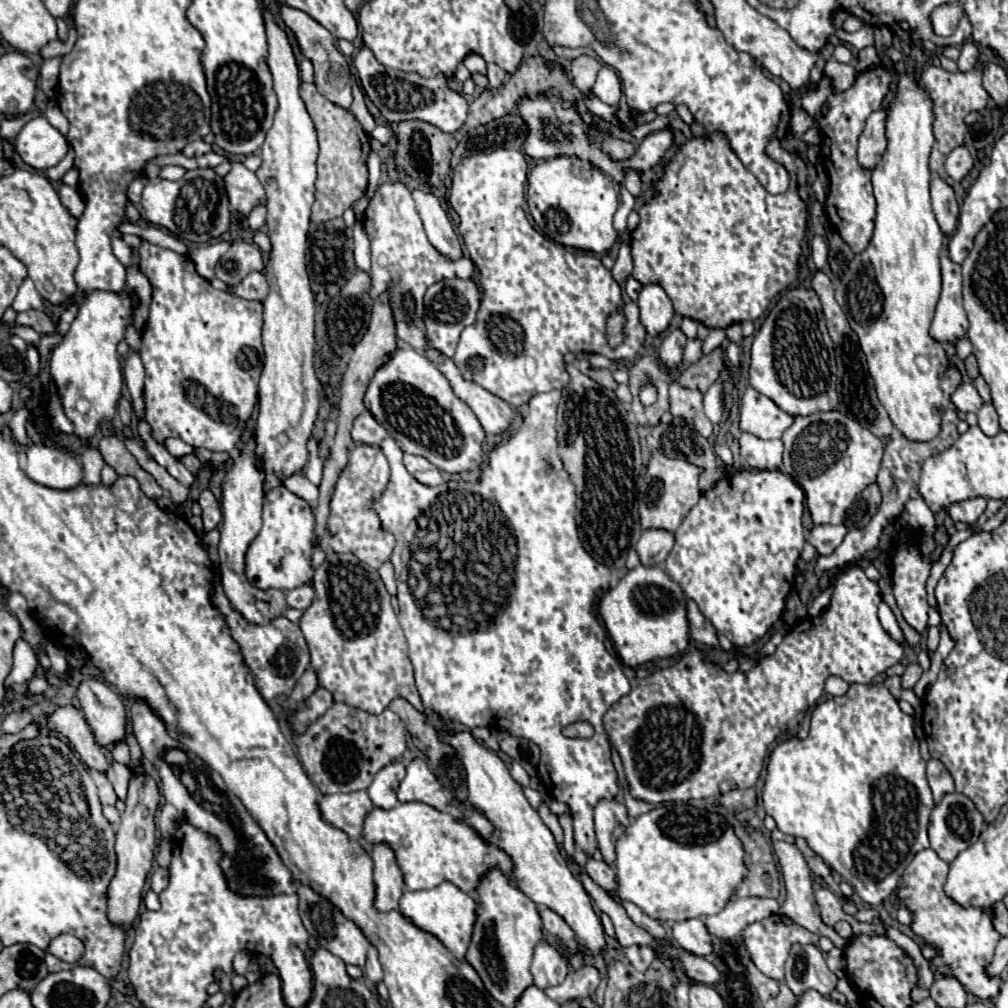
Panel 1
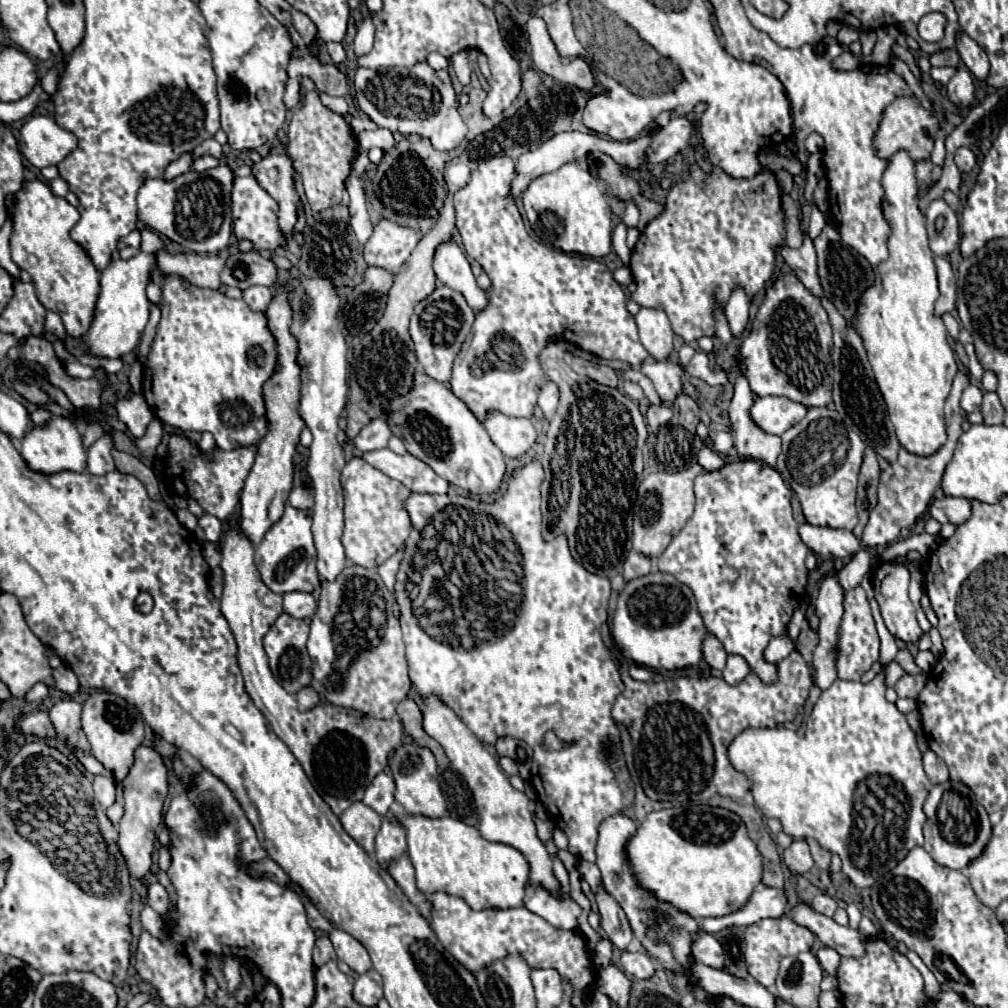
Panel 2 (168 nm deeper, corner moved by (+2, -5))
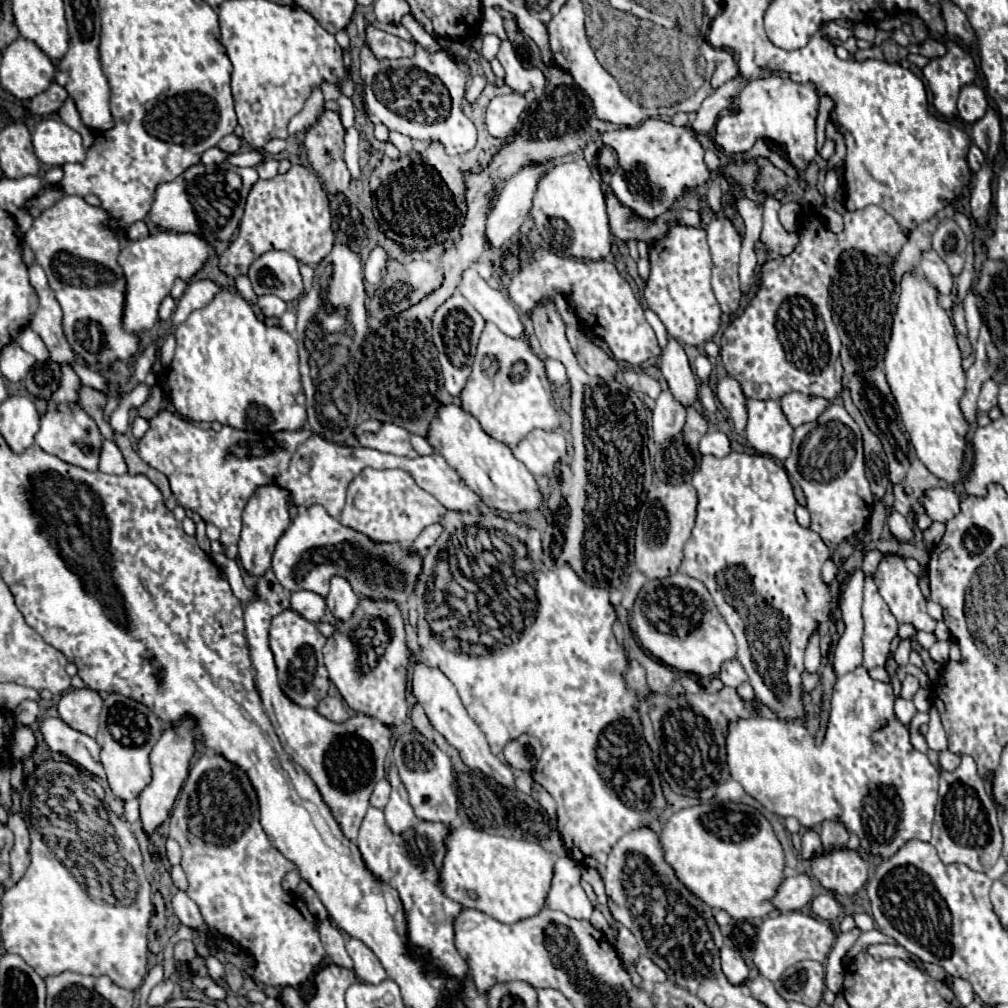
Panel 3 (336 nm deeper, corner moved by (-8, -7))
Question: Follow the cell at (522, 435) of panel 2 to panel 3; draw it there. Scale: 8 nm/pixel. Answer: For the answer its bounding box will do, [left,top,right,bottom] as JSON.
[512,431,566,475]

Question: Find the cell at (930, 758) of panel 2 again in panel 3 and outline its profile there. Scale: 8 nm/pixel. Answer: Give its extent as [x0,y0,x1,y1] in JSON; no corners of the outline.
[940,751,960,771]

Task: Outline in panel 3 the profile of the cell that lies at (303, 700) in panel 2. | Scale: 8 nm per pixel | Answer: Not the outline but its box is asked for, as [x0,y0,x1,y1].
[316,697,348,723]

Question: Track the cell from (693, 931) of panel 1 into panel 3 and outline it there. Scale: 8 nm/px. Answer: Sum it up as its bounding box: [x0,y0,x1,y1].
[720,945,748,985]

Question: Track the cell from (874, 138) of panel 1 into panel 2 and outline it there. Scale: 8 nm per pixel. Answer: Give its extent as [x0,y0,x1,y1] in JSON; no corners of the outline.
[876,97,944,159]

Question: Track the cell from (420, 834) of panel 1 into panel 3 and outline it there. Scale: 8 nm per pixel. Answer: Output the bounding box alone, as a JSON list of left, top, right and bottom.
[438,825,554,923]

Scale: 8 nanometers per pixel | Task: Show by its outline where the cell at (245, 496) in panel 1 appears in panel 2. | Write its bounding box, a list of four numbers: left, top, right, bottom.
[222,527,402,815]

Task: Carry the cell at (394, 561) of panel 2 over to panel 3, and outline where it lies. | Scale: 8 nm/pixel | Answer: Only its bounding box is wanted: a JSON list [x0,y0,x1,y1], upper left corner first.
[410,523,442,555]

